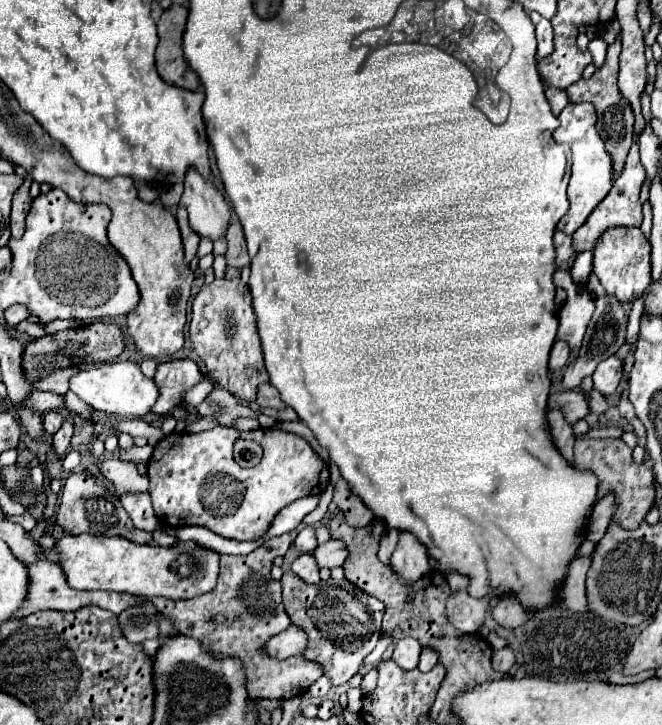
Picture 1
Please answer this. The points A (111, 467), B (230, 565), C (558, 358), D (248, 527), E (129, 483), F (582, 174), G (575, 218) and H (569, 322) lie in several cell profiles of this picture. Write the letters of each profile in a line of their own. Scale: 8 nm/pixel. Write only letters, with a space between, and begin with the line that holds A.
A E
B
C
D
F G
H

